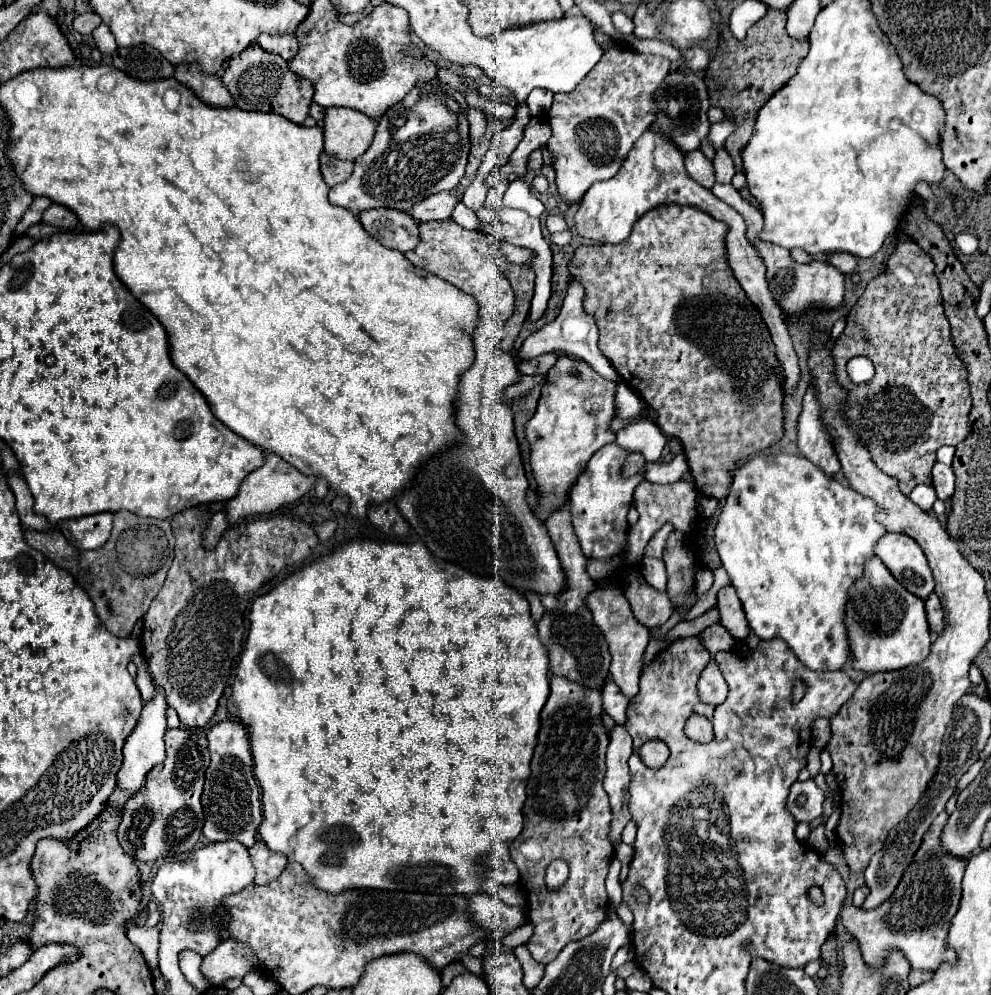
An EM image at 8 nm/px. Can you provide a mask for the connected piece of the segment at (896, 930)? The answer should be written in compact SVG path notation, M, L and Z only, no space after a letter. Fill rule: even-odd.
M941 812L933 820L921 848L913 858L913 866L905 870L905 876L901 878L893 896L881 904L881 908L863 910L851 904L843 906L841 910L841 922L853 940L857 940L861 956L871 970L883 968L893 950L899 950L909 960L911 968L917 970L937 970L943 960L955 960L955 952L945 948L945 936L949 922L959 908L965 862L945 856L939 848L939 834L947 816L947 812Z

